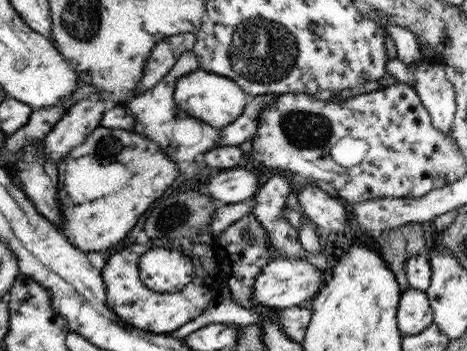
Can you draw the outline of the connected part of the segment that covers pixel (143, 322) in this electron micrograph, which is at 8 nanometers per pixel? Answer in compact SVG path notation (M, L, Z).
M136 243L122 252L110 256L102 269L103 281L106 287L107 305L123 323L148 333L170 334L178 331L184 324L198 319L207 310L212 300L210 286L212 278L206 274L200 264L195 266L194 278L178 292L154 292L142 284L139 277L140 256L145 254L144 246Z

